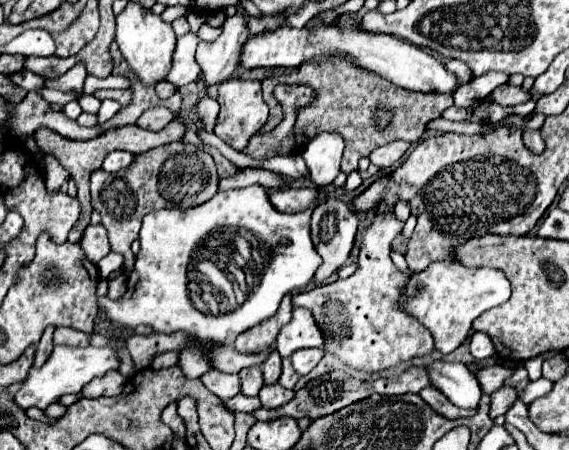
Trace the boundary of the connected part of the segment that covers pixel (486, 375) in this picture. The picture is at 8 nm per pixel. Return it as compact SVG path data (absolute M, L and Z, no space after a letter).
M494 365L494 367L480 367L478 371L474 371L474 377L478 379L480 387L484 393L494 393L506 377L510 377L512 369L510 367L502 367L502 365Z

